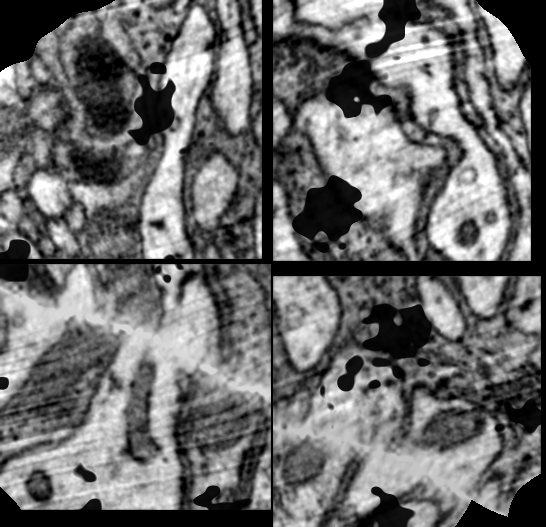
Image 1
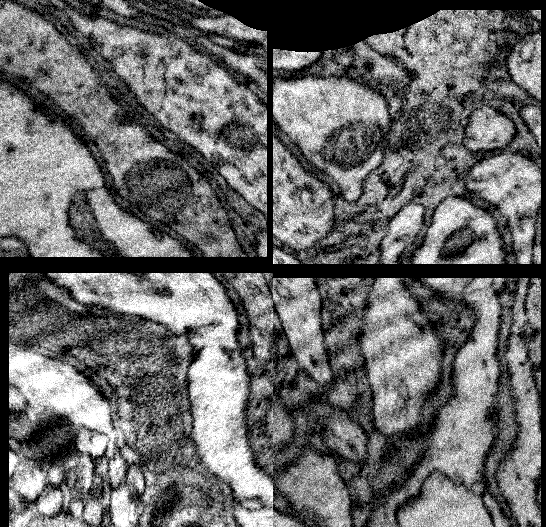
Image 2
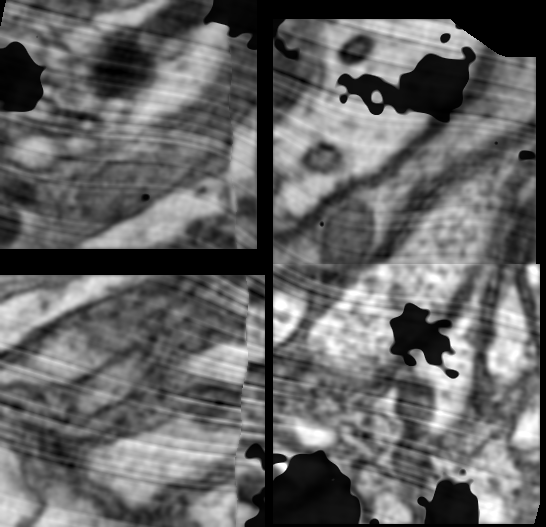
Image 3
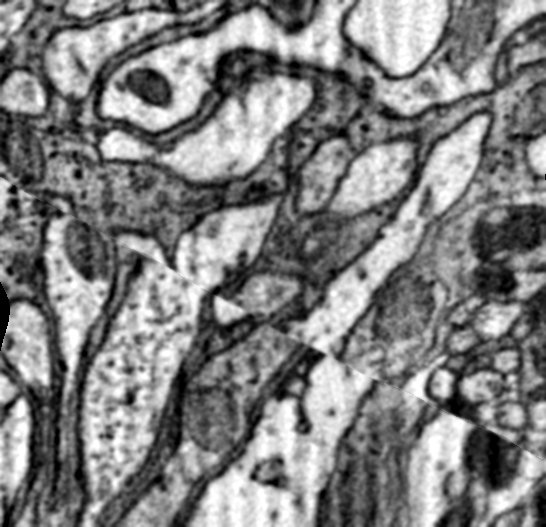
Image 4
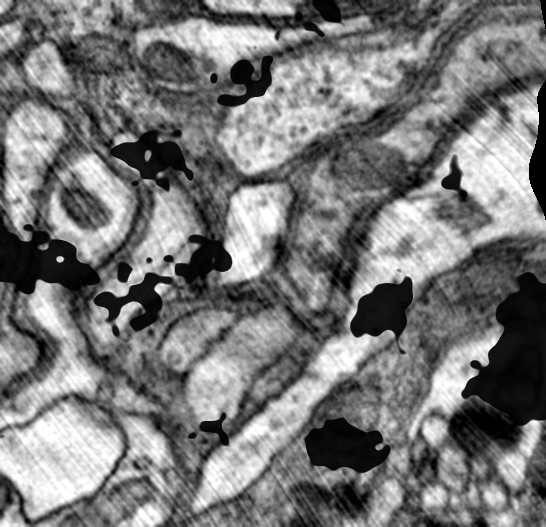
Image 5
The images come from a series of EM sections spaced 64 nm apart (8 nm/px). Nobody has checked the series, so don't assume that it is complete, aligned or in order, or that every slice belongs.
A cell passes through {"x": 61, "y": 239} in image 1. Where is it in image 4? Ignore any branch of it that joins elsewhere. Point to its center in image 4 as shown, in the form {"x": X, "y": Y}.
{"x": 456, "y": 343}

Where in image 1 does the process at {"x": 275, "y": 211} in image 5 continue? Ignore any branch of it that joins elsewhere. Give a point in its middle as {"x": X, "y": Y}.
{"x": 310, "y": 314}

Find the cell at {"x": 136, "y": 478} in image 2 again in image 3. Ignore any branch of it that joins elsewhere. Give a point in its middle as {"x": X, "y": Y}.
{"x": 66, "y": 169}

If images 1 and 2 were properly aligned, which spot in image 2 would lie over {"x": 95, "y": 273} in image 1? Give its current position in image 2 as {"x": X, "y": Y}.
{"x": 118, "y": 411}

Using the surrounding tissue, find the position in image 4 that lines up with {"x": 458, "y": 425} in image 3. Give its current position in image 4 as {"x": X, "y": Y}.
{"x": 33, "y": 233}

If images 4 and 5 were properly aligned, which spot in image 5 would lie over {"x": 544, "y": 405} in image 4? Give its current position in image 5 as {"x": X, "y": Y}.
{"x": 490, "y": 522}

